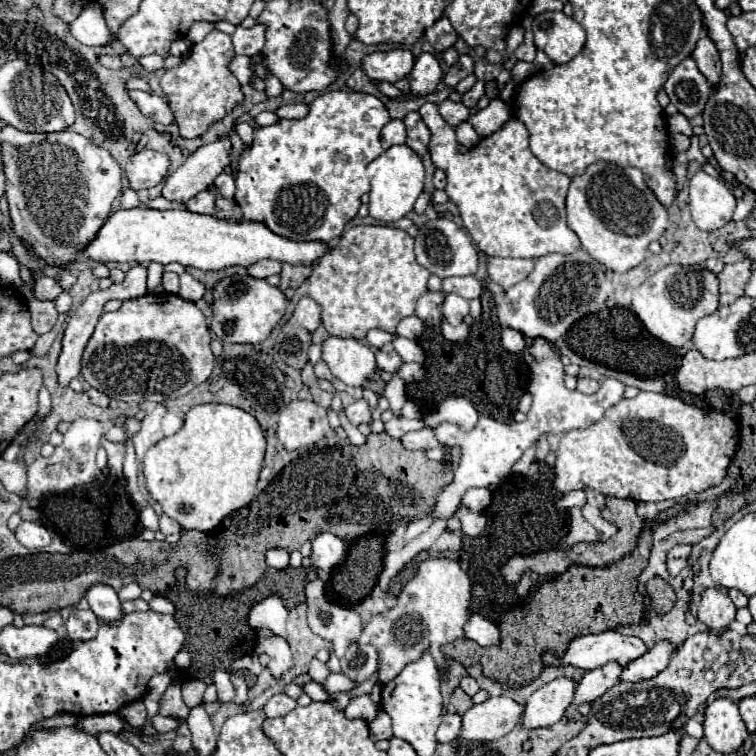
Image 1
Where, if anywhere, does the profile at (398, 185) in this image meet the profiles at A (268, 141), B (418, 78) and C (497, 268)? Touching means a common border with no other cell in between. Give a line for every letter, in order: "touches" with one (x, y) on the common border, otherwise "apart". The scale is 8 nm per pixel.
A: touches (367, 170)
B: apart
C: apart

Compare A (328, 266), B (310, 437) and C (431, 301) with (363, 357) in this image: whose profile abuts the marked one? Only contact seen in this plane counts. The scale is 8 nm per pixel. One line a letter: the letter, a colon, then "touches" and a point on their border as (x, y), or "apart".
A: touches (347, 337)
B: apart
C: apart

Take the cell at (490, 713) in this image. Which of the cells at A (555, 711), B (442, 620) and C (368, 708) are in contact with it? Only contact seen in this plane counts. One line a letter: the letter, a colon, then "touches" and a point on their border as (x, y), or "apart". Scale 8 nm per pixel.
A: touches (521, 714)
B: apart
C: apart

